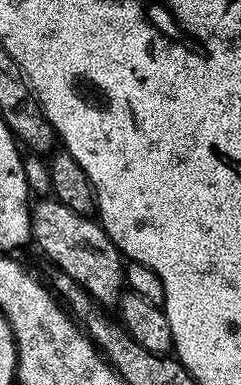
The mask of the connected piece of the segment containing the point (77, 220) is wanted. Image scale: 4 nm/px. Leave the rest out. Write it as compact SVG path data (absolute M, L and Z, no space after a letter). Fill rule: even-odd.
M38 199L30 211L30 232L33 244L42 248L43 255L55 265L53 268L80 283L99 305L114 307L122 300L126 285L124 258L97 220L72 211L72 207L64 207L59 201Z

